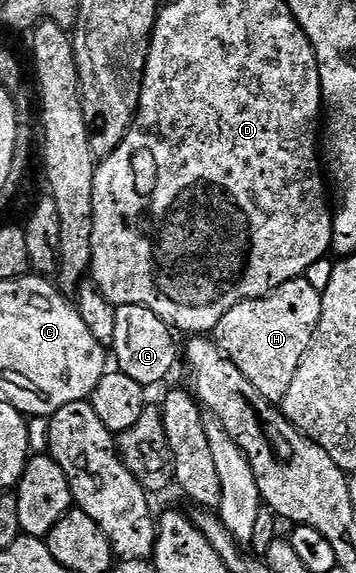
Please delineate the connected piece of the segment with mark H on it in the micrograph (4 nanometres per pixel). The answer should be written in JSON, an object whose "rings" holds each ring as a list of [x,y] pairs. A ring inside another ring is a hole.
{"rings":[[[301,276],[282,284],[271,294],[239,302],[218,320],[214,341],[224,355],[262,392],[265,400],[283,403],[298,364],[312,343],[312,333],[322,316],[322,293],[307,277]]]}

